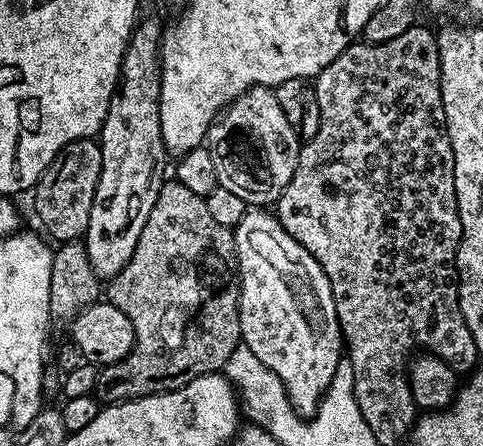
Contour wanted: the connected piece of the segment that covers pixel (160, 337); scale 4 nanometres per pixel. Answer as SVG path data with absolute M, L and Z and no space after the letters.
M175 180L165 181L158 192L158 200L146 220L146 228L142 228L142 236L138 236L138 244L134 248L130 260L124 265L122 272L118 272L118 276L114 276L107 283L107 301L114 303L122 312L126 312L130 324L134 327L134 344L132 345L132 351L124 359L103 367L97 373L94 394L101 403L132 402L136 398L145 398L151 394L165 394L168 390L181 390L187 382L194 380L198 376L223 371L226 360L230 358L230 352L234 352L234 348L241 345L240 284L237 271L234 269L236 266L236 240L233 231L229 227L216 223L210 217L210 208L206 208L204 199L202 196L190 192L190 188L186 188L180 182Z

